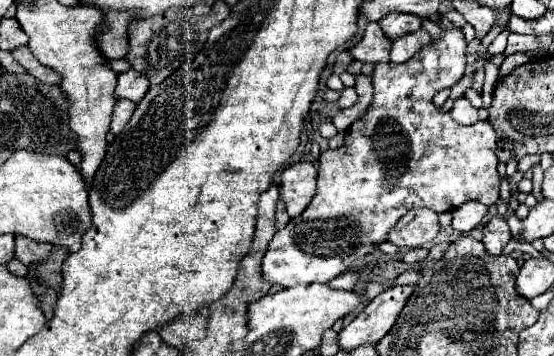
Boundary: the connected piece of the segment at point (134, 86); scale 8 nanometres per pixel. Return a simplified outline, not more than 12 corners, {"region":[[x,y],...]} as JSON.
{"region":[[135,70],[117,76],[113,96],[137,104],[149,90]]}

